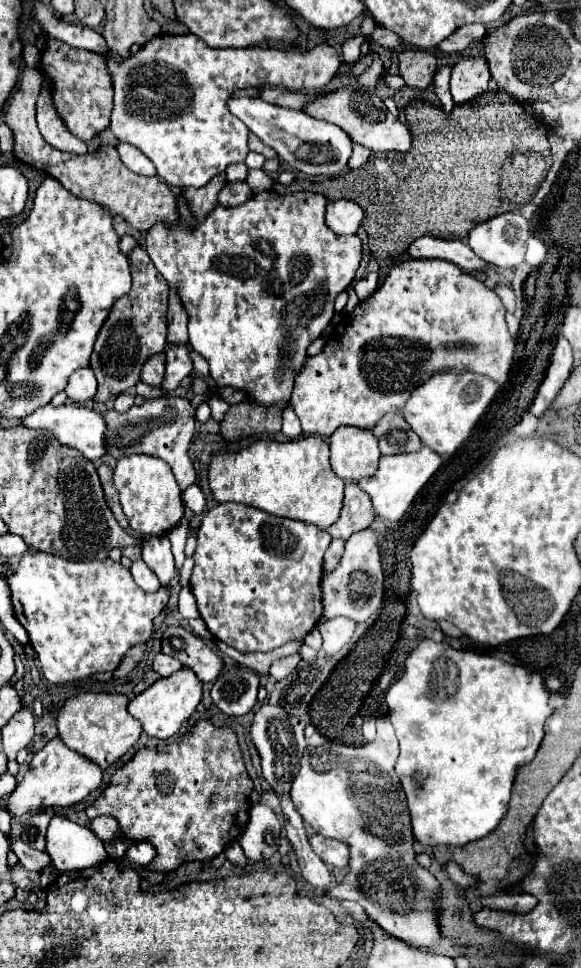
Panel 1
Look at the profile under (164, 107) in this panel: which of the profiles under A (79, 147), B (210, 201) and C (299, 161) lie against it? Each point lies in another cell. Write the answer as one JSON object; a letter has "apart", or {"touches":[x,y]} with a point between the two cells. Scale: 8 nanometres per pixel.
{"A":"apart","B":{"touches":[205,183]},"C":{"touches":[236,116]}}

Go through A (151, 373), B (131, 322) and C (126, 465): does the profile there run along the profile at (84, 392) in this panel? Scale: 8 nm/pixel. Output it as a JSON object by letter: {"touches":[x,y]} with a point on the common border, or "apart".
{"A":"apart","B":{"touches":[96,381]},"C":"apart"}

